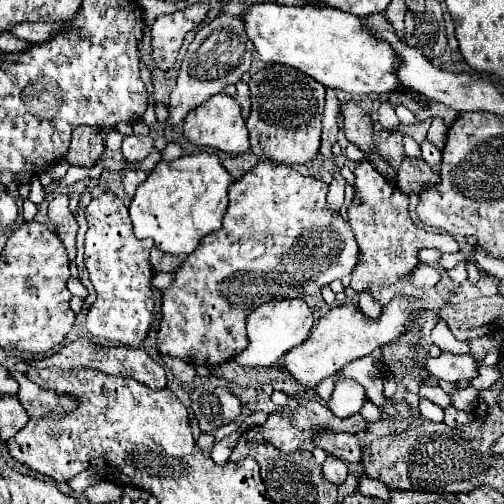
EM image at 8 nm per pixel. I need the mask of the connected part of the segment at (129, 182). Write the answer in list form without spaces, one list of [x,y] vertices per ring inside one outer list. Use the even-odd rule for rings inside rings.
[[[126,170],[124,172],[124,190],[126,190],[126,194],[132,198],[134,196],[134,192],[136,192],[136,188],[144,182],[148,178],[148,174],[146,172],[142,172],[142,170]]]

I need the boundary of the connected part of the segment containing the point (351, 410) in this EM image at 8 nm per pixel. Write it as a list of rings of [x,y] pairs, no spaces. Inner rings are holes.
[[[338,378],[334,382],[334,390],[328,400],[328,408],[338,418],[348,418],[352,414],[358,414],[364,402],[366,402],[364,388],[356,380]]]

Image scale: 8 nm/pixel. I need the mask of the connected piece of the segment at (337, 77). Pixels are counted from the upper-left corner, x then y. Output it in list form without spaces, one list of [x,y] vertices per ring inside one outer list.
[[[256,4],[250,6],[250,12],[242,16],[244,28],[252,44],[256,46],[256,52],[264,62],[276,62],[292,66],[308,76],[312,76],[316,82],[324,84],[332,90],[344,90],[348,94],[384,94],[384,92],[398,92],[406,90],[398,82],[398,64],[400,58],[394,54],[394,48],[386,40],[378,40],[376,34],[366,28],[364,20],[346,14],[336,8],[328,8],[326,4],[312,6],[312,4],[300,4],[300,6],[278,6],[278,4]]]

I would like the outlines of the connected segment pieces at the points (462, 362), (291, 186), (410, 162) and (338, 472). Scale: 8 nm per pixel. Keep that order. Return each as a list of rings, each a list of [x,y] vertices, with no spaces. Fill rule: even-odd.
[[[442,352],[438,358],[430,358],[426,362],[426,370],[432,376],[446,380],[446,382],[458,382],[458,380],[470,382],[472,378],[478,376],[478,364],[468,354],[456,356],[450,352]]]
[[[258,162],[248,174],[228,188],[230,204],[222,228],[202,238],[200,246],[178,266],[174,280],[162,290],[162,322],[158,324],[158,350],[194,366],[218,366],[232,360],[248,346],[246,316],[252,306],[270,298],[302,298],[318,294],[332,280],[340,280],[358,264],[358,246],[348,222],[326,204],[328,184],[302,176],[292,166]]]
[[[406,158],[400,168],[396,170],[396,186],[404,194],[418,194],[424,186],[438,184],[438,174],[430,170],[430,166],[424,160]]]
[[[328,456],[328,460],[324,462],[324,478],[330,480],[332,484],[342,484],[346,476],[348,476],[346,464],[334,456]]]

